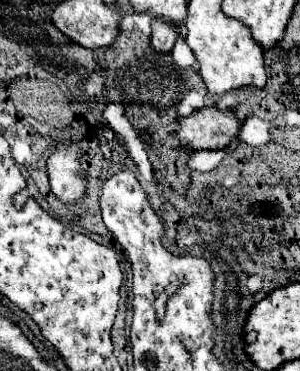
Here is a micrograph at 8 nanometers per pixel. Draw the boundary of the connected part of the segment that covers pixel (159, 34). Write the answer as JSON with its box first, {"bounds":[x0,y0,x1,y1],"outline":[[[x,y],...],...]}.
{"bounds":[151,19,175,53],"outline":[[[157,19],[151,21],[151,47],[157,53],[169,53],[175,45],[175,27],[167,27],[167,23],[159,23]]]}

